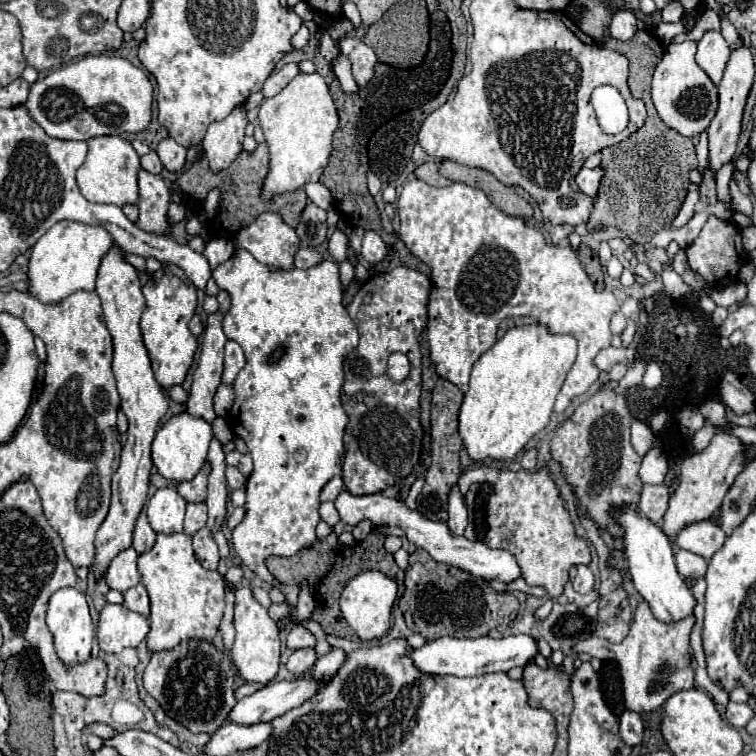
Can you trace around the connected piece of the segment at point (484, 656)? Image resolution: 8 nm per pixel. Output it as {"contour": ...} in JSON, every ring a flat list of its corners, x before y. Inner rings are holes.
{"contour":[[519,634,519,636,507,636,507,638,437,638,425,642,421,648,411,648,407,656,413,660,413,664,429,676,479,676,479,674,489,674,489,672,507,672,513,666,525,666,533,660,537,654,537,642,531,636]]}

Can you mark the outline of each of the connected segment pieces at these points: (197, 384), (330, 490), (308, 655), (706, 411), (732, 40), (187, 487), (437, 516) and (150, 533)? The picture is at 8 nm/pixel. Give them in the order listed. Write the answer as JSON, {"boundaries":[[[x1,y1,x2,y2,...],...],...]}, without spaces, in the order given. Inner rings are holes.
{"boundaries":[[[211,314,207,318,207,326,201,338,201,356,193,372,191,396,187,402,189,414,201,416,207,422,215,418,211,398,217,386,221,384,221,372,223,372,223,348,225,348,227,336,223,334,221,322,223,322,221,314]],[[335,476,335,478,331,478,331,482,327,482,327,484,323,486,319,498,321,498,321,502,335,500,341,490,343,490,343,480,341,480,341,476]],[[301,648,301,650,295,650,295,652,289,656,285,668,287,668,291,674,301,676,301,674,307,674,307,672,315,666,315,660,317,660,317,656,315,656,315,650,313,650,313,648]],[[711,400,701,406,701,414,713,422,719,432,713,436,709,448,701,454,693,454,693,458,685,458,681,464,681,484,679,488,671,494,669,498,669,508,663,516,663,532,673,538,679,534,679,530,687,524,701,522,705,518,711,518,711,514,721,506,723,496,735,482,735,478,745,470,745,452,743,452,743,442,727,432,729,420,725,416,725,408,721,402]],[[719,4,719,8,717,8,717,14,719,14,719,18,721,18,721,34,723,34,723,38,735,48,735,46,739,46,741,44,741,38,739,38,739,32,735,30,735,26,731,24,731,20,727,18,727,14,723,12,723,4]],[[203,466,193,480,185,480,177,484,177,492,187,500,187,502,203,502,207,496,207,474,211,472,211,466]],[[439,380,433,388,433,400,431,400,431,466,425,472,425,486,419,494,419,506,417,510,435,522,447,522,447,498,451,492,451,486,457,484,461,476,461,450,463,440,459,438,457,422,459,422,459,406,463,402,463,394,459,388,447,380]],[[143,510,139,514,137,526,135,526,135,534,133,534,133,548,137,550,137,554,143,554,147,550,151,550,155,544,155,530,151,530,151,524,147,520,147,512]]]}

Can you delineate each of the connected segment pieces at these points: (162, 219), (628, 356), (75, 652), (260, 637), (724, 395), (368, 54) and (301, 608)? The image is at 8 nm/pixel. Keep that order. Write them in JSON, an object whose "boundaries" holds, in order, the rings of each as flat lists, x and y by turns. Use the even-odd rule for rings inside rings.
{"boundaries":[[[139,172,139,220,135,222,141,230,155,232,161,228,171,228,167,210,171,202,171,190,161,176]],[[603,348,597,356,595,356,595,366,599,370,609,370,613,364,617,362,633,362,635,360,635,348]],[[59,588,51,600,47,610,47,626,55,638,55,650,63,664,73,666,79,662,85,662,91,656,91,642,93,642,93,622,87,606,85,594,81,594,77,588]],[[239,586,235,590,235,616,233,616,233,626,235,626,235,644,233,644,233,662,239,670,239,678,245,682,261,682,269,684,277,676,279,668,279,628,275,620,269,618,267,608,263,608,257,598,253,596,251,588]],[[725,372,723,380,721,380,721,400,735,414,747,414,747,412,755,410,753,392,739,380,739,376,735,372]],[[355,36,339,38,339,50,341,50,341,54,345,54,351,60,355,82,359,86,363,86,365,84,365,74,371,74,375,62,377,62,375,52,363,40,359,40]],[[301,582,299,584,299,600,297,600,297,618,299,620,305,620,305,618,311,618,311,612,313,612,313,592,309,588,307,582]]]}

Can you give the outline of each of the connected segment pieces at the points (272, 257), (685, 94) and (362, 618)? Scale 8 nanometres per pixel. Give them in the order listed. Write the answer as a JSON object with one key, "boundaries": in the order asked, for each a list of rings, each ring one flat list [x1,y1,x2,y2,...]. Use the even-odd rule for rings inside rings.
{"boundaries":[[[263,212,239,230,235,236,235,246,249,250,255,260,271,268,293,268,293,254,299,248,299,238,291,226,279,218,275,212]],[[671,42,665,48,665,54,653,74,653,104,661,120,687,138,699,136,711,124,717,110,717,88,709,80,709,76,697,66,695,50,697,42]],[[365,570,363,574,350,580,339,598,339,606,343,612,343,618,349,622,349,626,357,632,357,636,365,642,381,638,391,624,391,608,397,596,397,584,389,576,377,572,377,570]]]}

